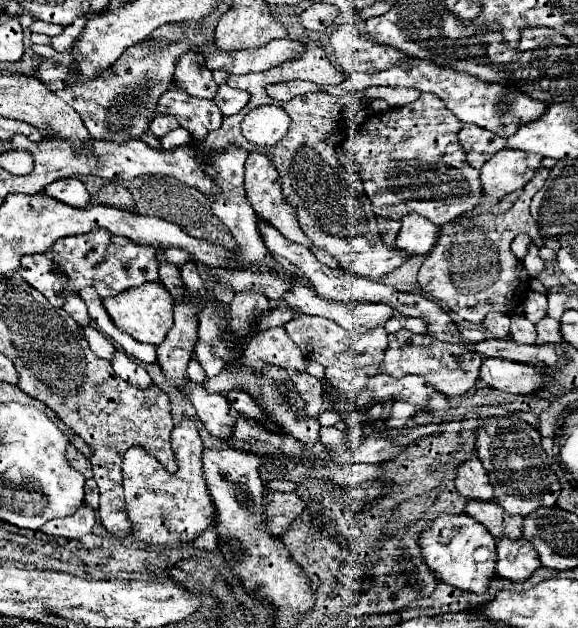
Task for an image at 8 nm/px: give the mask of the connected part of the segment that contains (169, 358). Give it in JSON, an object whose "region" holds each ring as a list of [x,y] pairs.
{"region":[[[195,302],[175,306],[175,324],[167,332],[163,344],[157,346],[157,364],[165,380],[179,390],[183,390],[189,354],[197,342],[197,314],[199,306]]]}

